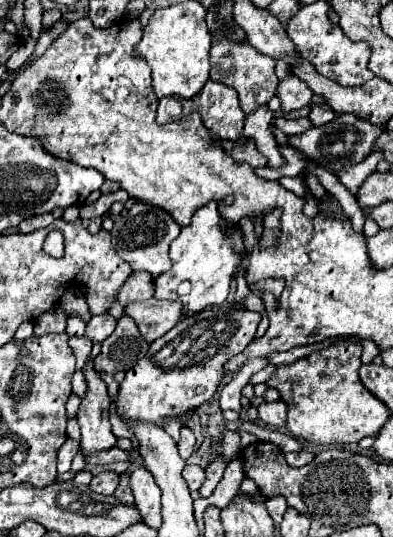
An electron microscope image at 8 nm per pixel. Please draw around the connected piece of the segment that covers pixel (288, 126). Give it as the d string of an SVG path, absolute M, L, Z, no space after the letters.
M279 117L279 119L277 119L277 127L283 129L283 131L289 135L289 133L305 133L305 131L311 129L313 125L311 125L309 119L295 119L295 121L289 121L289 119Z

